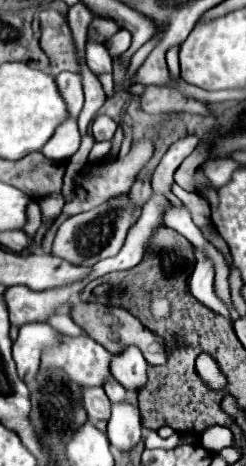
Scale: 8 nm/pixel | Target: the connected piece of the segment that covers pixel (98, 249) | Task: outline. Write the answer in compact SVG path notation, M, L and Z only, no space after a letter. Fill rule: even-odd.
M122 195L96 209L68 217L58 227L58 233L52 243L52 255L60 259L68 259L68 263L76 263L82 267L90 267L106 257L116 255L124 245L128 229L132 227L132 211L134 211L134 205L130 203L128 195Z

